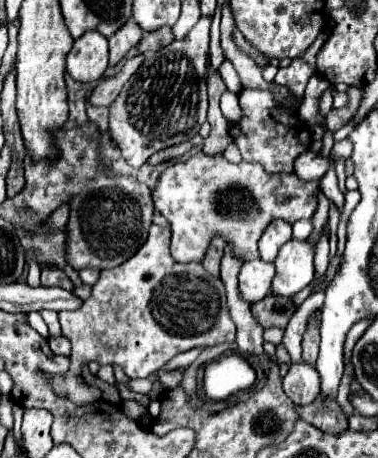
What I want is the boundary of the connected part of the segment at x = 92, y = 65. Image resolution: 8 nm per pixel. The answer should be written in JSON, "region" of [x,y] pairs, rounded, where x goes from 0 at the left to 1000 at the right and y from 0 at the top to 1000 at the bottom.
{"region":[[[230,68],[177,120],[177,159],[209,181],[262,177],[283,151],[283,129],[283,85],[257,68]]]}

